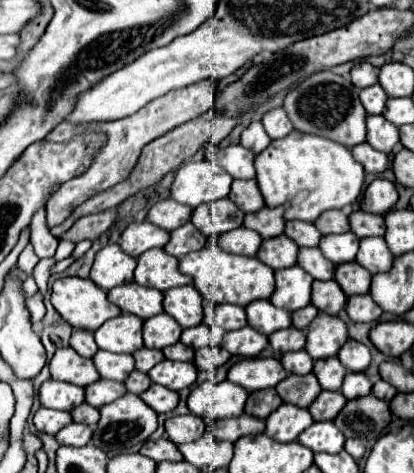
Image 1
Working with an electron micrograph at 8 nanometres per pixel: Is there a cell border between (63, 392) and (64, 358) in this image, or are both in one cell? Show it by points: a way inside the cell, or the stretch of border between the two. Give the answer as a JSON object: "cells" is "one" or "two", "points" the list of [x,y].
{"cells":"two","points":[[51,378],[56,379],[57,381],[66,381],[67,383],[72,383],[73,385],[78,385],[79,387],[84,388]]}

